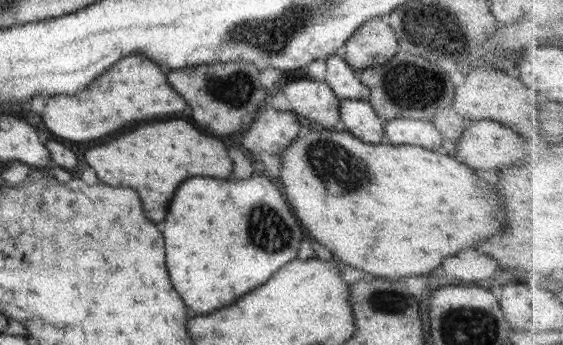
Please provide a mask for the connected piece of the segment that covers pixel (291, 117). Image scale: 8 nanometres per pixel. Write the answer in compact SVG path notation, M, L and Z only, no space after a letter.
M267 106L258 111L251 128L241 136L241 144L251 152L281 154L299 134L299 120L293 111L276 110Z

